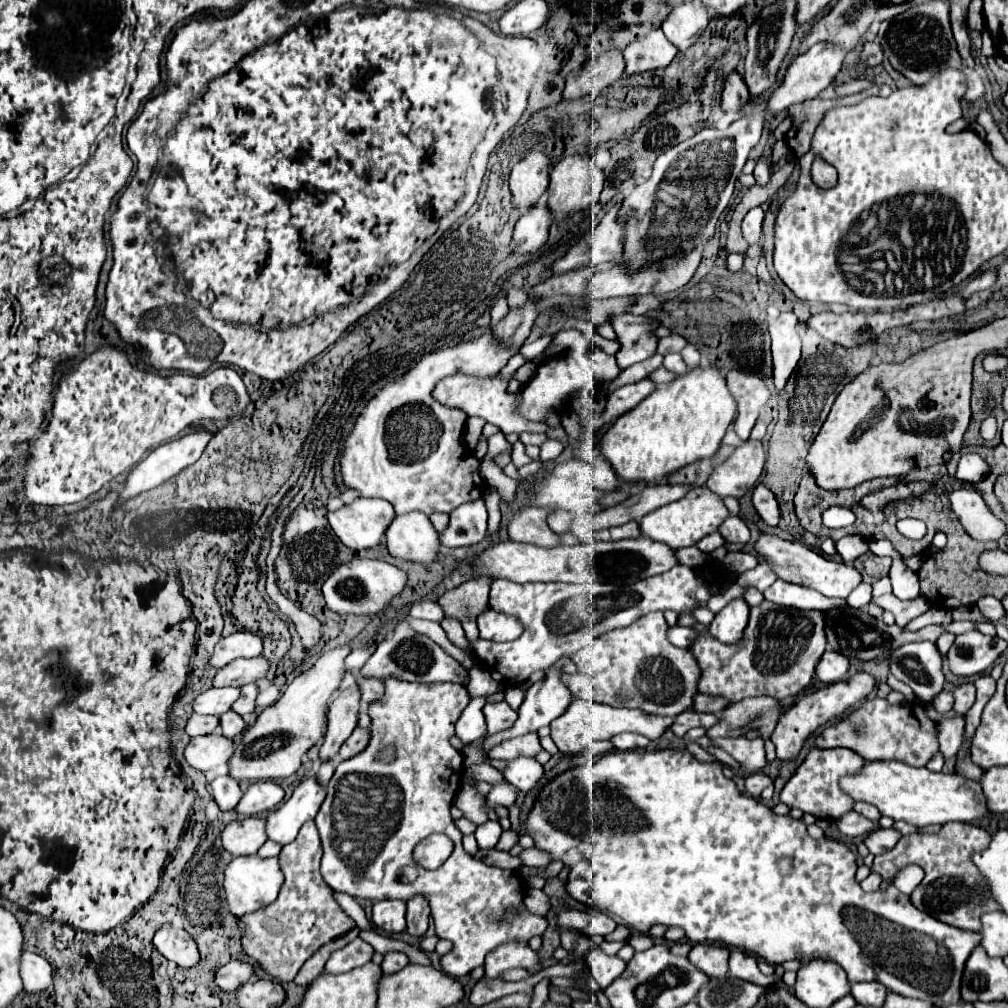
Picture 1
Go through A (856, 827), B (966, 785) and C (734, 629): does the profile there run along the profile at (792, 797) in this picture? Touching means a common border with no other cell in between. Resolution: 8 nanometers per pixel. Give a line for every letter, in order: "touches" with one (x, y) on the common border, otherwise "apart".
A: touches (844, 813)
B: touches (844, 775)
C: apart

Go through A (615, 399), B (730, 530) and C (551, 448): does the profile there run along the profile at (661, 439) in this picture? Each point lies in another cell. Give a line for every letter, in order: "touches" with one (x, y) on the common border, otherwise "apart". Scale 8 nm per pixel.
A: touches (636, 405)
B: apart
C: apart

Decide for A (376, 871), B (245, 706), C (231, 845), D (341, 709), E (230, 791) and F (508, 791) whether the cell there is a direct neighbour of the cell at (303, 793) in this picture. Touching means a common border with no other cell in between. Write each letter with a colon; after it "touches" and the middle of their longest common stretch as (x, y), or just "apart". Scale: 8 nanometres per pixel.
A: touches (321, 804)
B: apart
C: touches (264, 829)
D: apart
E: apart
F: apart

